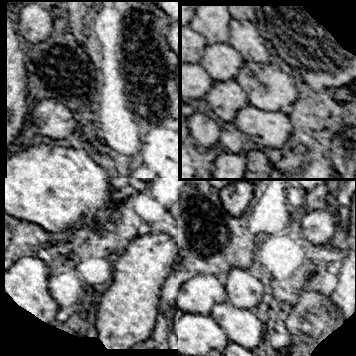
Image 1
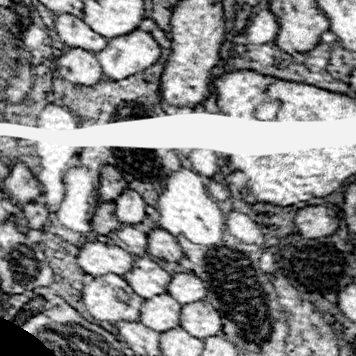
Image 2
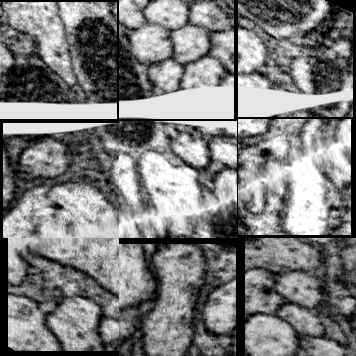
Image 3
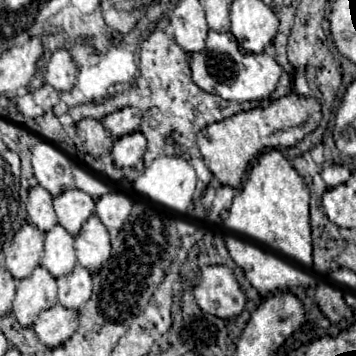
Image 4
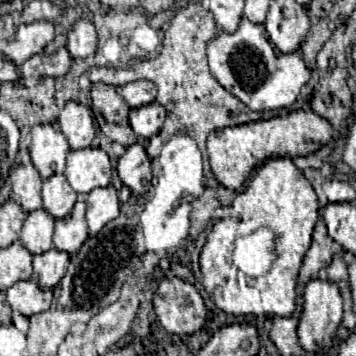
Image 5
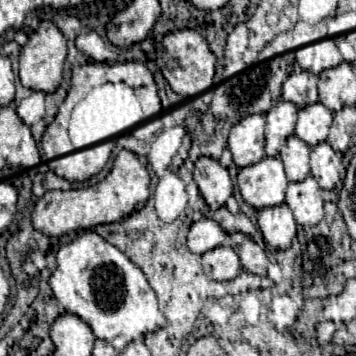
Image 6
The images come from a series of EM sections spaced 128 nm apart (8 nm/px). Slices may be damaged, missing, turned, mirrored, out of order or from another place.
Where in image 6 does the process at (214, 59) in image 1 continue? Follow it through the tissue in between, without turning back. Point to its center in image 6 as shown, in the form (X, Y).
(295, 157)

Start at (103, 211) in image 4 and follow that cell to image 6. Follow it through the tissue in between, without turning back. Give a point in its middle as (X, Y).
(247, 141)

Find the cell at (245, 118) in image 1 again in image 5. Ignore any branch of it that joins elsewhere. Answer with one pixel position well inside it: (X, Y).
(74, 119)

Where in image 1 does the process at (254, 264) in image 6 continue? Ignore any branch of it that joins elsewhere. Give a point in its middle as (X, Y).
(257, 171)

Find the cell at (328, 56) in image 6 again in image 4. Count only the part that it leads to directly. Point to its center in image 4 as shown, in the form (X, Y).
(55, 325)

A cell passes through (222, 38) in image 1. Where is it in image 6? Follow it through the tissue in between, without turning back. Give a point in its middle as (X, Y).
(314, 126)

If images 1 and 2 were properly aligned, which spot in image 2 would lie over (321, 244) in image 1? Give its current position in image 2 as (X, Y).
(23, 155)

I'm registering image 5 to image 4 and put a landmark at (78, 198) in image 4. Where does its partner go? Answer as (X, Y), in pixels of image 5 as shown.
(66, 194)

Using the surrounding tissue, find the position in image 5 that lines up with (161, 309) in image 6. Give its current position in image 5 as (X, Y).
(196, 41)

